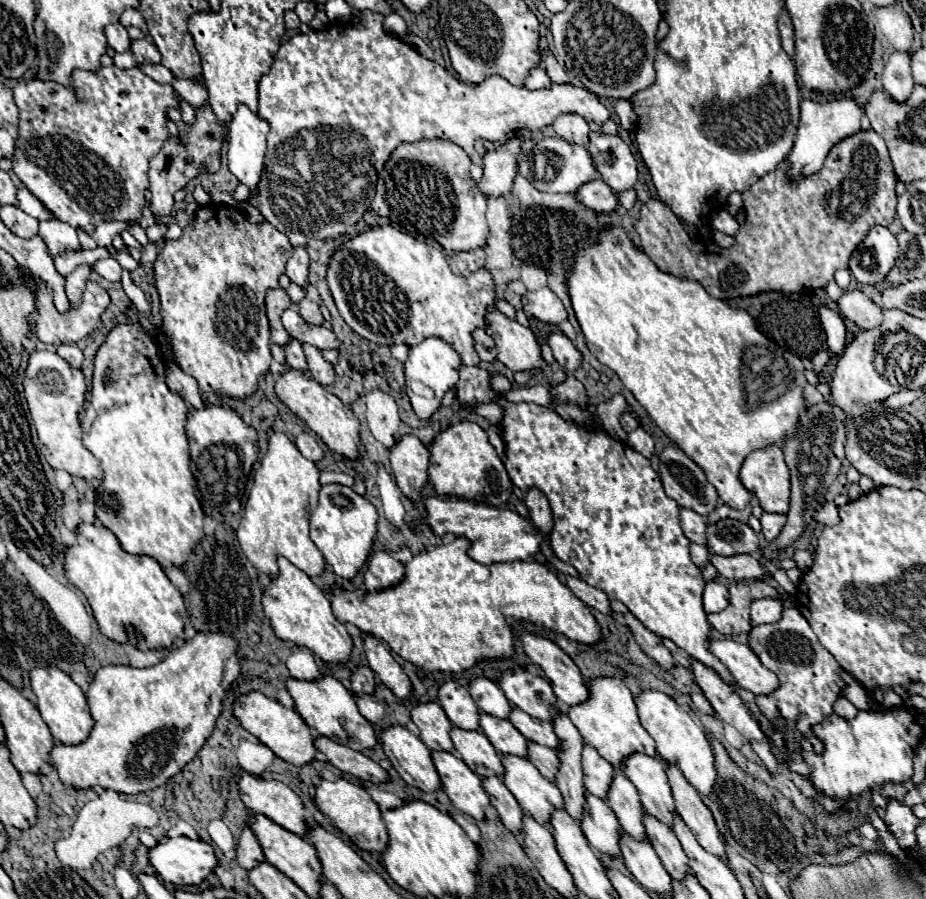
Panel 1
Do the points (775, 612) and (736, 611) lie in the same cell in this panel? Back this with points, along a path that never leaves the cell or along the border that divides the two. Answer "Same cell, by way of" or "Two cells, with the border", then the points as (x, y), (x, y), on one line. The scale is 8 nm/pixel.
Two cells, with the border (753, 626), (750, 619), (752, 603), (754, 601), (757, 601), (758, 599), (763, 599), (766, 597), (774, 598), (781, 594)

